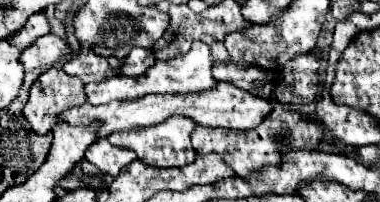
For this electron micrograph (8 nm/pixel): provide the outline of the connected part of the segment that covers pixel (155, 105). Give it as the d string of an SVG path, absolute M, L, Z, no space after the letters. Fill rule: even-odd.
M219 83L219 85L215 85L215 89L203 91L203 93L149 94L139 97L139 101L111 101L111 103L99 105L99 107L83 103L81 107L67 109L67 113L61 113L59 119L69 121L73 125L79 125L79 123L87 125L95 119L101 119L103 127L99 129L99 137L107 137L115 131L157 125L171 115L185 115L185 117L195 119L195 123L207 125L207 127L255 129L271 111L273 111L273 103L269 99L251 97L251 93L243 93L243 89L239 89L231 83Z

